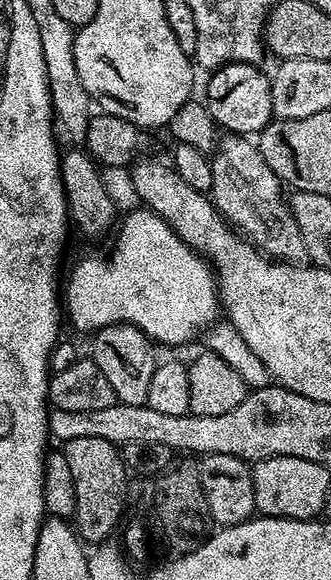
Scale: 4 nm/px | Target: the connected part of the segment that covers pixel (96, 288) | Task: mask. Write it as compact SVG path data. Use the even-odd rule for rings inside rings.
M135 209L121 220L117 228L118 240L110 260L82 259L70 271L70 280L64 283L64 311L68 323L78 331L93 333L113 323L131 323L155 344L167 343L178 347L214 326L220 319L218 281L214 268L198 252L193 251L155 211Z

